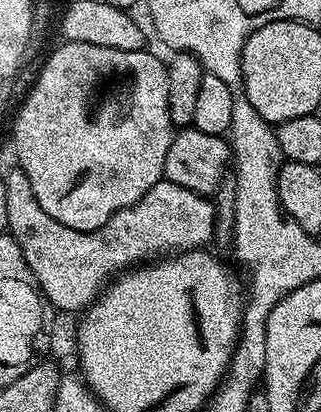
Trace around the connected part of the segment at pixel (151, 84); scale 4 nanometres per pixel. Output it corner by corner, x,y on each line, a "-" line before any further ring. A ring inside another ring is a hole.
101,47
101,66
133,70
133,106
129,106
129,118
125,118
125,122
113,118
113,114
101,114
101,134
37,134
37,191
34,196
43,212
59,225
86,232
101,230
111,216
134,206
156,182
161,181
157,170
165,172
165,157
175,133
165,96
165,78
170,67
161,63
150,50
119,51
113,47

